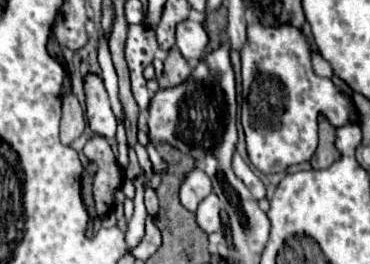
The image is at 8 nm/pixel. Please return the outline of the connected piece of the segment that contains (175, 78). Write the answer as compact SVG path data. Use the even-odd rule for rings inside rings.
M170 49L168 57L164 59L164 75L158 79L160 87L176 87L180 83L184 83L190 75L190 65L186 63L186 59L180 55L178 49Z

